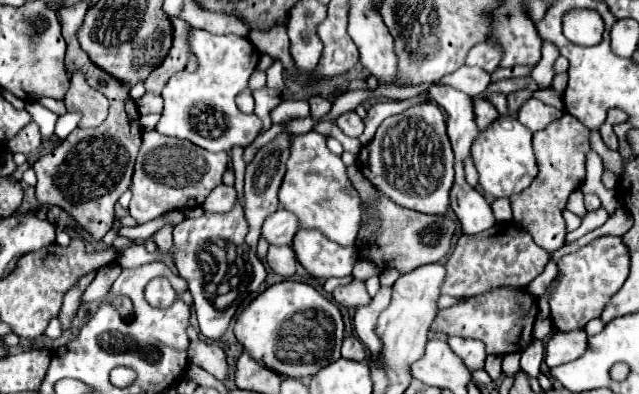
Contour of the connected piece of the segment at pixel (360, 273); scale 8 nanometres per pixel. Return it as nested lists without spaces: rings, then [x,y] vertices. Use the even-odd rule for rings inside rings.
[[[361,261],[361,263],[355,263],[355,271],[353,271],[353,277],[357,279],[369,279],[369,277],[379,277],[383,273],[383,269],[379,269],[375,263],[369,263],[369,261]]]

